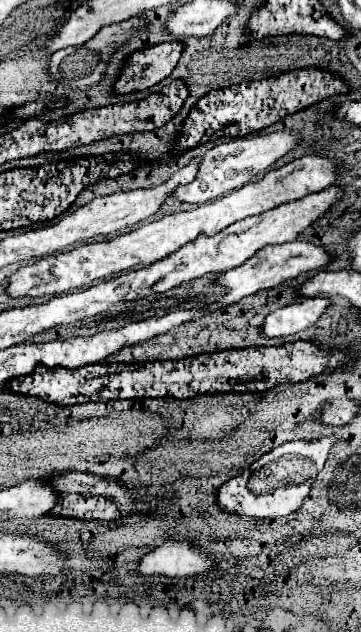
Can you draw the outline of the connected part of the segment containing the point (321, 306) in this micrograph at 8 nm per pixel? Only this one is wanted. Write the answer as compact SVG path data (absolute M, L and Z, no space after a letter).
M304 297L282 309L276 309L266 317L264 335L266 337L286 337L294 335L310 325L314 325L320 315L332 305L328 297Z

